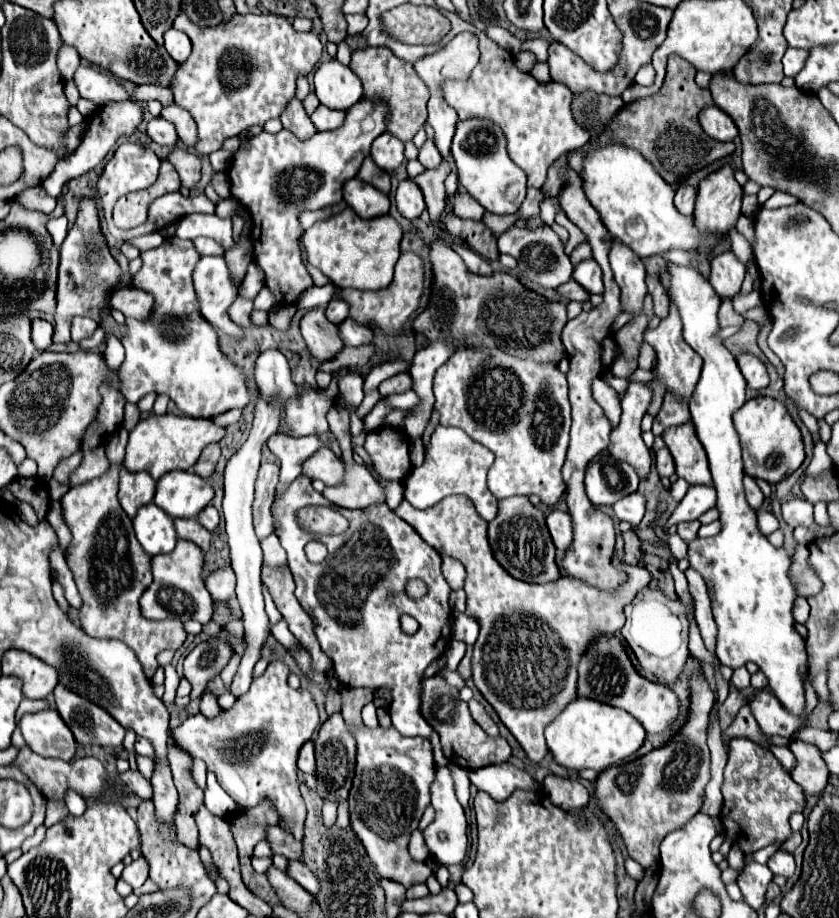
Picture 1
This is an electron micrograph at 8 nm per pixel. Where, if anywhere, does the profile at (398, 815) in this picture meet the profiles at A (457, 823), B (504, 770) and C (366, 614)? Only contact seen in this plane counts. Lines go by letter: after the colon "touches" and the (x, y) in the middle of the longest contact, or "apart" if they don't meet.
A: touches (432, 785)
B: apart
C: touches (421, 737)

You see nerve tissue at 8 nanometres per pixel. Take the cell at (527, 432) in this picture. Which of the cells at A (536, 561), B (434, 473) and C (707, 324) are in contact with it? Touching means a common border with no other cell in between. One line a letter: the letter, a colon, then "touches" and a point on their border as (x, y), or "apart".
A: touches (513, 496)
B: touches (485, 447)
C: apart

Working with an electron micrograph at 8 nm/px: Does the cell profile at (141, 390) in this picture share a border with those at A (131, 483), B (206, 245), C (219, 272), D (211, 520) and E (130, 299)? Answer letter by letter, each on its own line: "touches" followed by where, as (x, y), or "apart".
A: apart
B: touches (196, 248)
C: touches (198, 299)
D: apart
E: touches (150, 307)

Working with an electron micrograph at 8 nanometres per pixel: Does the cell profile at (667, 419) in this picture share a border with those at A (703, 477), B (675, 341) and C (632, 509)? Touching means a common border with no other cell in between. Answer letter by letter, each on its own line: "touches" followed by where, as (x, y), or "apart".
A: touches (674, 425)
B: touches (677, 401)
C: apart

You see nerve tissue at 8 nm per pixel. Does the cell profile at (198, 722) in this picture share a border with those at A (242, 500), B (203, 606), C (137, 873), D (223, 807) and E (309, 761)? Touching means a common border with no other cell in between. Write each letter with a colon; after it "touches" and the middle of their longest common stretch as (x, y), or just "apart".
A: touches (247, 690)
B: apart
C: apart
D: touches (223, 788)
E: touches (297, 756)

